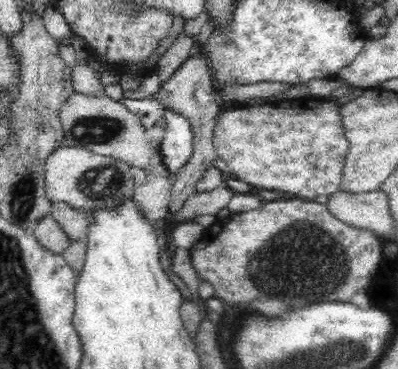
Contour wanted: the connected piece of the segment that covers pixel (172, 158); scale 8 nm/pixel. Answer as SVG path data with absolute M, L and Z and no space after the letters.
M165 109L166 115L164 139L161 141L159 153L162 157L163 165L169 171L178 171L191 157L192 138L194 133L192 125L185 117Z

